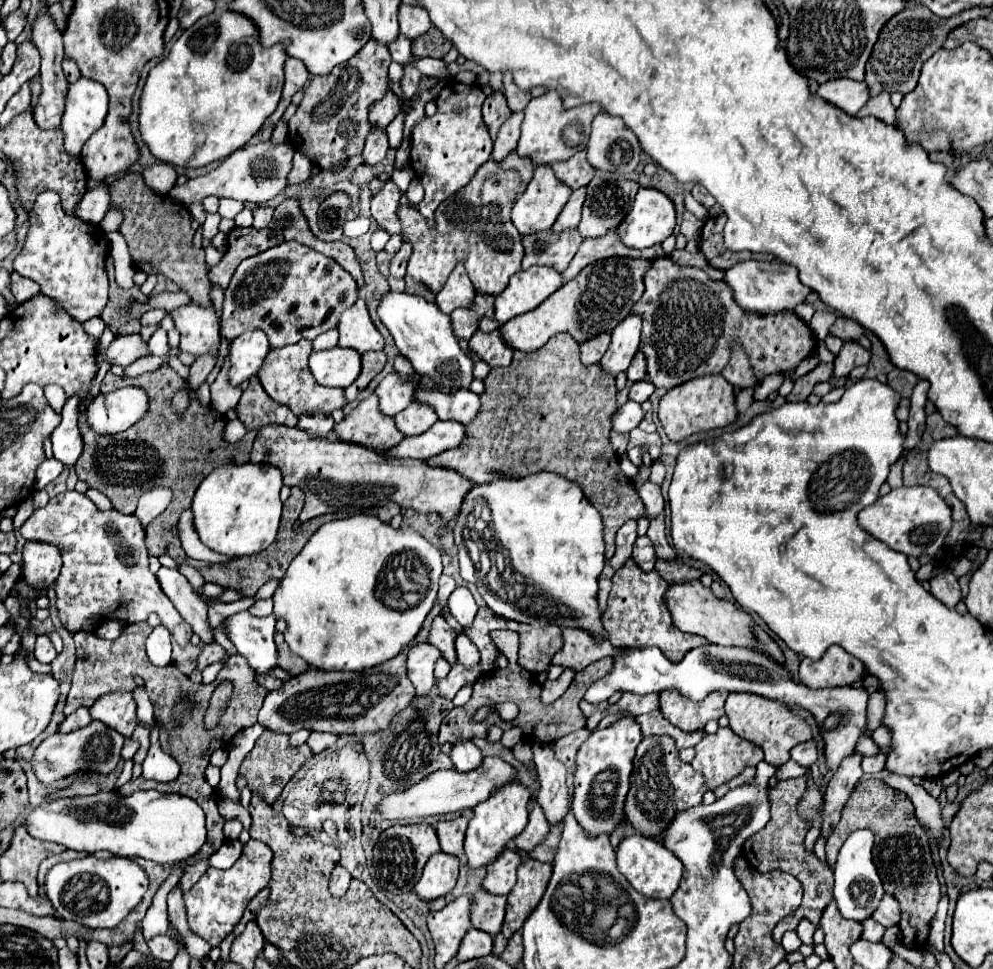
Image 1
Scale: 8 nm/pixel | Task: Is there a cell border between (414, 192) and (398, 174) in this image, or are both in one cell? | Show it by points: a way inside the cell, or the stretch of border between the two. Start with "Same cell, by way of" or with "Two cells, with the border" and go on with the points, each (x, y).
Two cells, with the border (414, 207), (414, 205), (408, 199), (408, 197), (406, 197), (406, 189), (408, 189), (408, 185), (410, 185), (412, 179), (417, 177)

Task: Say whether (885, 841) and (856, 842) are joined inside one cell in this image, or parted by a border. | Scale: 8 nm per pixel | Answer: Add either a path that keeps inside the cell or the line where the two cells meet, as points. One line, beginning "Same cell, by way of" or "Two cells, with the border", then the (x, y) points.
Two cells, with the border (832, 868), (834, 868), (838, 853), (847, 838), (859, 829), (869, 829), (876, 838), (875, 863), (877, 864), (877, 870), (882, 880), (885, 894)

